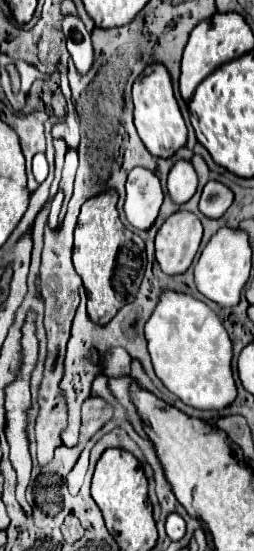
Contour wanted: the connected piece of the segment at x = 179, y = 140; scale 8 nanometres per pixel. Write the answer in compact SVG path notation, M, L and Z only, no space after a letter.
M162 64L148 66L134 82L132 86L132 98L134 98L134 124L138 130L138 136L142 138L146 150L156 158L170 158L186 146L186 124L180 114L178 102L174 98L170 74Z

